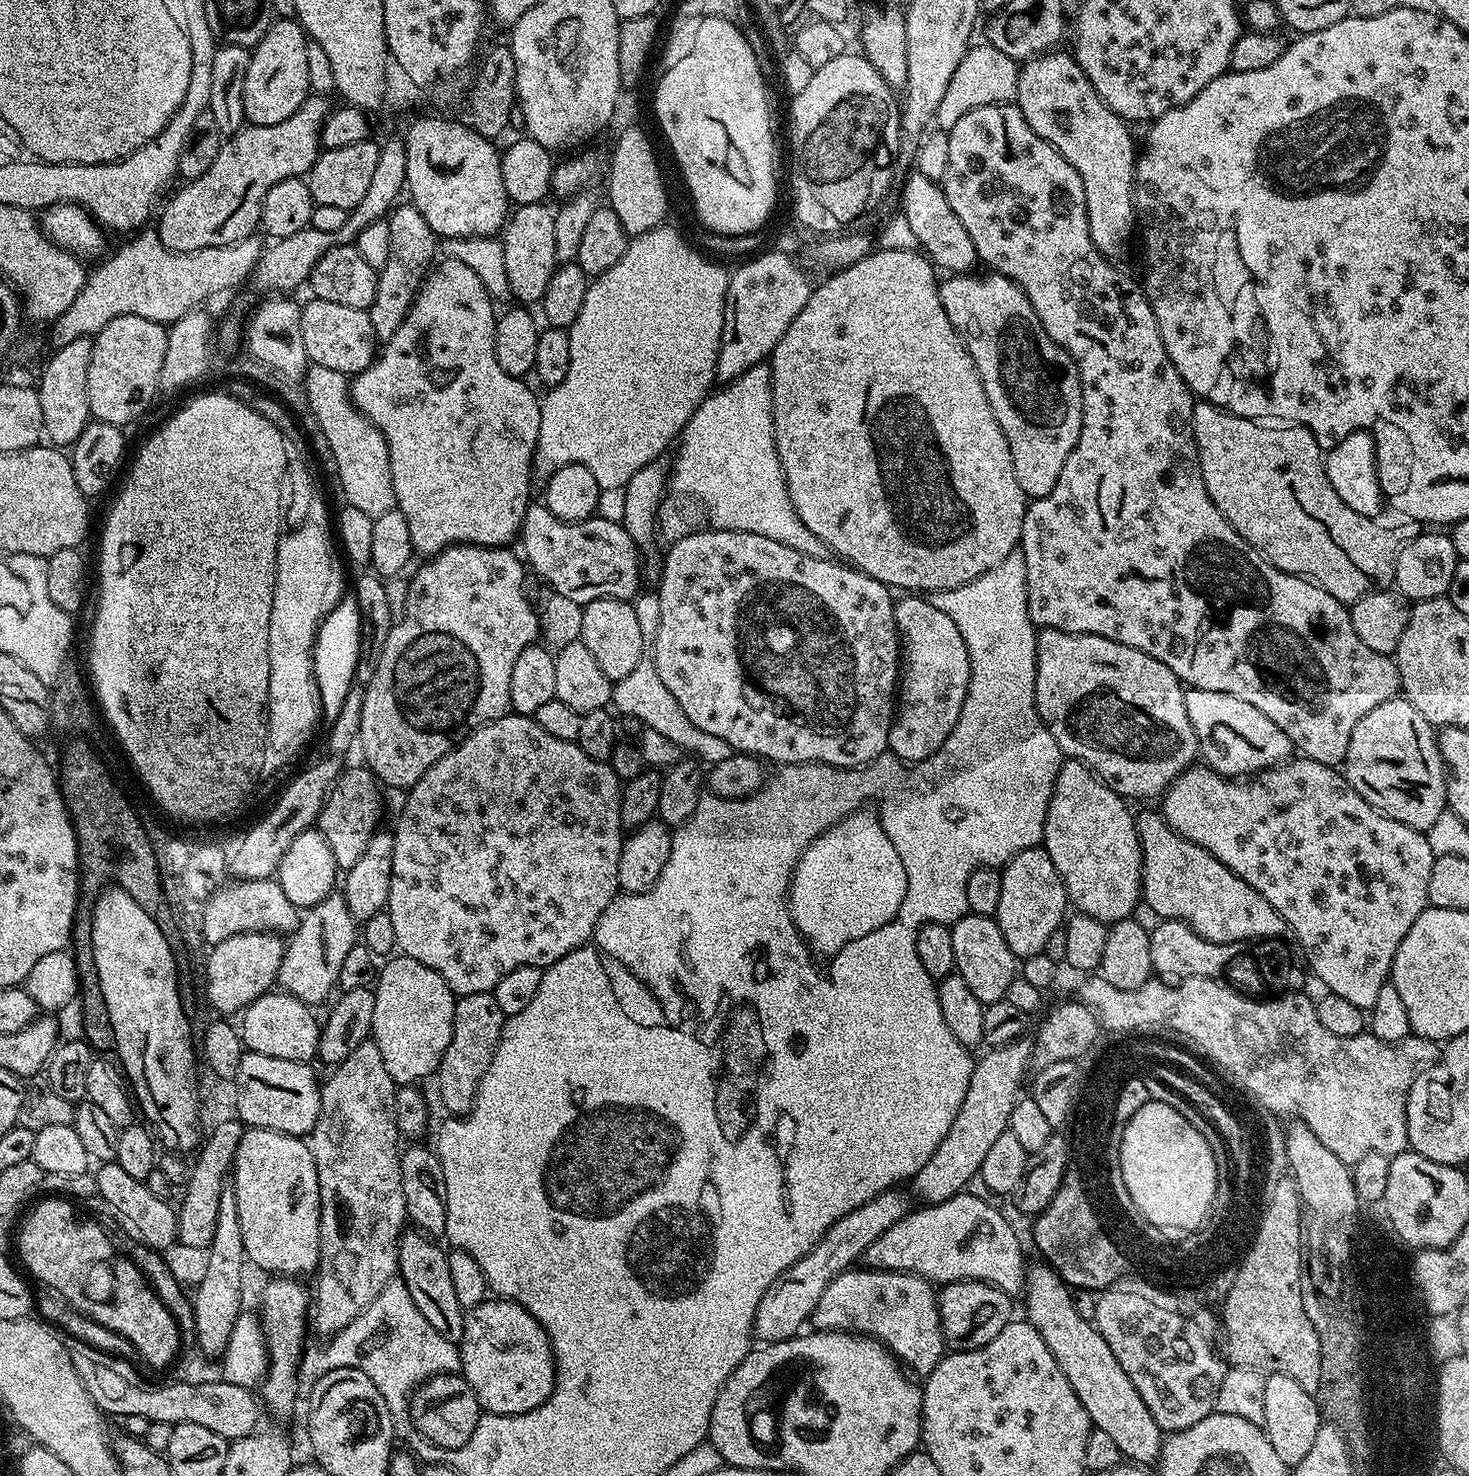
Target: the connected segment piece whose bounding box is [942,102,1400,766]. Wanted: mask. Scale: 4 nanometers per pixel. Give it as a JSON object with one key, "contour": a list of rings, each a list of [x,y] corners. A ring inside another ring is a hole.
{"contour":[[[1012,102],[970,110],[955,122],[947,134],[949,162],[942,181],[946,201],[970,234],[979,259],[988,263],[987,267],[991,271],[1010,278],[1024,291],[1026,298],[1030,298],[1030,306],[1034,306],[1034,314],[1038,314],[1038,322],[1042,322],[1046,334],[1050,334],[1050,338],[1054,338],[1054,342],[1058,342],[1058,346],[1065,348],[1074,358],[1082,382],[1082,430],[1078,434],[1078,442],[1070,458],[1066,458],[1066,466],[1062,466],[1062,474],[1058,474],[1054,490],[1045,496],[1035,497],[1024,509],[1018,551],[1026,562],[1028,613],[1033,625],[1037,629],[1053,628],[1070,634],[1110,638],[1122,646],[1142,650],[1150,654],[1150,658],[1158,658],[1158,662],[1170,666],[1170,670],[1174,670],[1174,674],[1187,687],[1234,694],[1234,698],[1242,698],[1242,702],[1258,706],[1258,710],[1262,710],[1262,714],[1266,714],[1266,718],[1270,718],[1270,722],[1274,722],[1274,726],[1278,726],[1278,730],[1290,738],[1293,749],[1301,757],[1333,766],[1343,765],[1354,726],[1358,726],[1358,722],[1362,722],[1362,718],[1366,718],[1374,706],[1382,706],[1382,702],[1397,699],[1400,675],[1395,659],[1378,654],[1378,650],[1370,650],[1370,646],[1362,643],[1362,638],[1354,634],[1351,611],[1338,602],[1338,598],[1311,580],[1278,570],[1258,550],[1251,548],[1237,534],[1234,526],[1226,522],[1222,510],[1214,506],[1204,485],[1200,460],[1196,457],[1196,439],[1192,433],[1193,394],[1182,374],[1174,370],[1170,354],[1166,354],[1152,304],[1145,296],[1143,287],[1137,281],[1135,284],[1122,269],[1115,268],[1112,265],[1115,263],[1094,246],[1086,214],[1086,190],[1082,190],[1082,178],[1078,178],[1078,170],[1074,170],[1074,166],[1070,166],[1070,162],[1062,158],[1058,149],[1050,146],[1050,142],[1030,130],[1026,118],[1022,118],[1019,108]]]}

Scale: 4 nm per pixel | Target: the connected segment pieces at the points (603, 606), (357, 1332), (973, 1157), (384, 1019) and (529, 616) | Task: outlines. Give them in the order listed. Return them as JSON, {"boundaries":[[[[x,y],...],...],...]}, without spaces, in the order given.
{"boundaries":[[[[602,598],[583,605],[582,630],[580,639],[594,654],[594,662],[602,669],[606,678],[618,681],[626,678],[626,674],[634,671],[646,656],[646,640],[644,644],[644,628],[640,625],[640,616],[632,609],[633,605],[626,600]]],[[[394,1278],[384,1287],[382,1294],[378,1294],[378,1298],[374,1298],[374,1302],[370,1302],[370,1306],[366,1306],[366,1310],[362,1314],[358,1314],[358,1318],[354,1318],[354,1322],[350,1322],[350,1326],[346,1326],[336,1335],[327,1337],[320,1343],[324,1344],[316,1344],[313,1348],[312,1345],[305,1347],[304,1355],[300,1358],[299,1395],[304,1398],[311,1397],[312,1387],[318,1382],[318,1378],[330,1374],[330,1370],[339,1368],[362,1370],[362,1374],[366,1374],[366,1378],[370,1378],[370,1382],[374,1382],[374,1386],[378,1386],[386,1406],[390,1410],[395,1439],[399,1443],[400,1440],[404,1443],[401,1445],[416,1450],[416,1447],[422,1444],[422,1437],[419,1427],[414,1426],[413,1413],[412,1416],[408,1413],[408,1403],[412,1400],[412,1388],[419,1389],[424,1381],[432,1376],[455,1373],[460,1363],[460,1350],[457,1344],[442,1338],[442,1334],[438,1334],[438,1330],[434,1330],[434,1326],[430,1326],[430,1322],[426,1322],[426,1317],[414,1304],[414,1298],[410,1296],[410,1290],[404,1283],[400,1279]]],[[[1021,1038],[1013,1044],[1003,1044],[1001,1048],[988,1050],[981,1060],[979,1057],[973,1063],[970,1086],[966,1086],[966,1098],[962,1098],[962,1110],[958,1110],[954,1126],[950,1126],[946,1138],[938,1142],[938,1150],[930,1154],[926,1166],[922,1166],[922,1170],[918,1170],[918,1174],[910,1181],[911,1191],[917,1201],[924,1204],[946,1202],[960,1195],[969,1187],[971,1180],[975,1181],[979,1177],[986,1153],[994,1147],[996,1139],[1008,1131],[1010,1114],[1022,1095],[1020,1087],[1023,1084],[1025,1087],[1030,1072],[1032,1043],[1031,1039]]],[[[396,954],[381,967],[374,985],[374,1018],[370,1039],[378,1046],[382,1053],[382,1062],[390,1073],[390,1078],[398,1086],[419,1085],[428,1075],[435,1073],[442,1062],[442,1054],[446,1054],[446,1046],[452,1041],[452,1027],[454,1026],[454,1010],[457,995],[450,990],[450,986],[430,966],[422,966],[414,958],[403,954]]],[[[454,544],[444,548],[437,556],[425,559],[424,564],[412,576],[408,584],[408,601],[404,604],[404,617],[397,619],[390,630],[390,638],[386,638],[386,646],[382,646],[382,658],[378,658],[378,670],[374,670],[374,678],[363,689],[364,701],[360,704],[360,737],[358,748],[364,751],[363,763],[371,768],[373,776],[381,785],[389,784],[392,788],[407,790],[412,788],[444,755],[452,751],[469,732],[475,732],[483,724],[497,720],[510,712],[510,674],[514,670],[514,662],[518,662],[518,654],[526,650],[526,646],[537,643],[542,629],[536,617],[533,601],[524,593],[524,572],[526,564],[519,555],[512,553],[511,547],[483,548],[477,544]]]]}

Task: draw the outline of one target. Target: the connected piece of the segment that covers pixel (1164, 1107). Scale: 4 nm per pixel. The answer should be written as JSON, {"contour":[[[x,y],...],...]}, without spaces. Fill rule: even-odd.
{"contour":[[[1157,1098],[1150,1099],[1147,1106],[1138,1110],[1125,1126],[1120,1152],[1122,1179],[1133,1196],[1134,1204],[1150,1223],[1163,1230],[1172,1228],[1173,1233],[1195,1233],[1204,1228],[1203,1224],[1208,1220],[1204,1212],[1212,1212],[1217,1201],[1214,1189],[1218,1180],[1212,1176],[1216,1156],[1207,1138],[1174,1105],[1163,1104]]]}

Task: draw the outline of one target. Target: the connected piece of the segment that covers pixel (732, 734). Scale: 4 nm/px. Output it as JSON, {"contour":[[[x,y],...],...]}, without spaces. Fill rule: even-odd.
{"contour":[[[697,530],[680,540],[671,541],[668,553],[664,556],[664,569],[660,572],[660,621],[656,624],[656,641],[650,644],[650,659],[656,668],[660,679],[660,688],[672,695],[674,703],[680,707],[679,715],[695,731],[714,734],[714,738],[722,738],[736,752],[746,752],[749,756],[759,758],[761,761],[773,760],[776,766],[787,766],[789,764],[828,764],[831,768],[840,768],[840,728],[890,728],[892,718],[896,711],[898,699],[898,673],[902,663],[900,655],[900,641],[896,635],[896,619],[894,618],[893,593],[888,585],[870,578],[865,572],[849,566],[844,562],[837,562],[829,558],[810,558],[810,554],[798,554],[798,550],[790,550],[790,546],[782,546],[782,542],[774,542],[774,538],[762,538],[762,534],[750,534],[749,532],[735,532],[734,530]]]}

